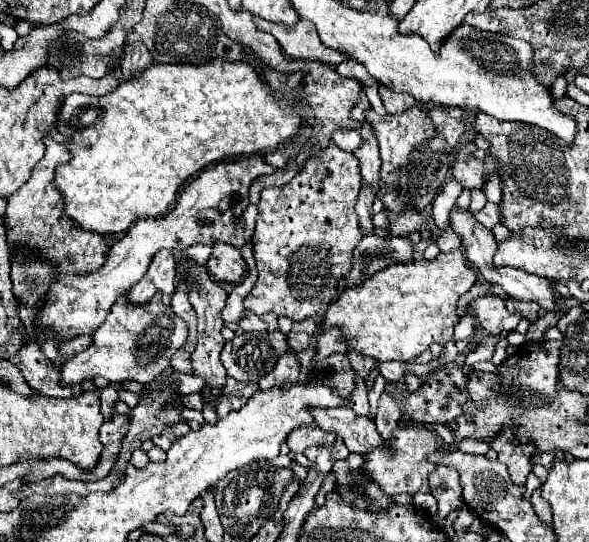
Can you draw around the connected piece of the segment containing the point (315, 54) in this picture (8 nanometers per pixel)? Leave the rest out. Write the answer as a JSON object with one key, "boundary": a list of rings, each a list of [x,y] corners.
{"boundary":[[[254,16],[254,24],[262,32],[270,32],[284,54],[290,58],[300,58],[300,60],[318,60],[330,66],[338,66],[340,62],[348,58],[340,58],[334,50],[324,50],[324,44],[318,38],[316,28],[308,20],[300,20],[296,26],[280,26],[272,22],[264,22],[262,18]]]}

